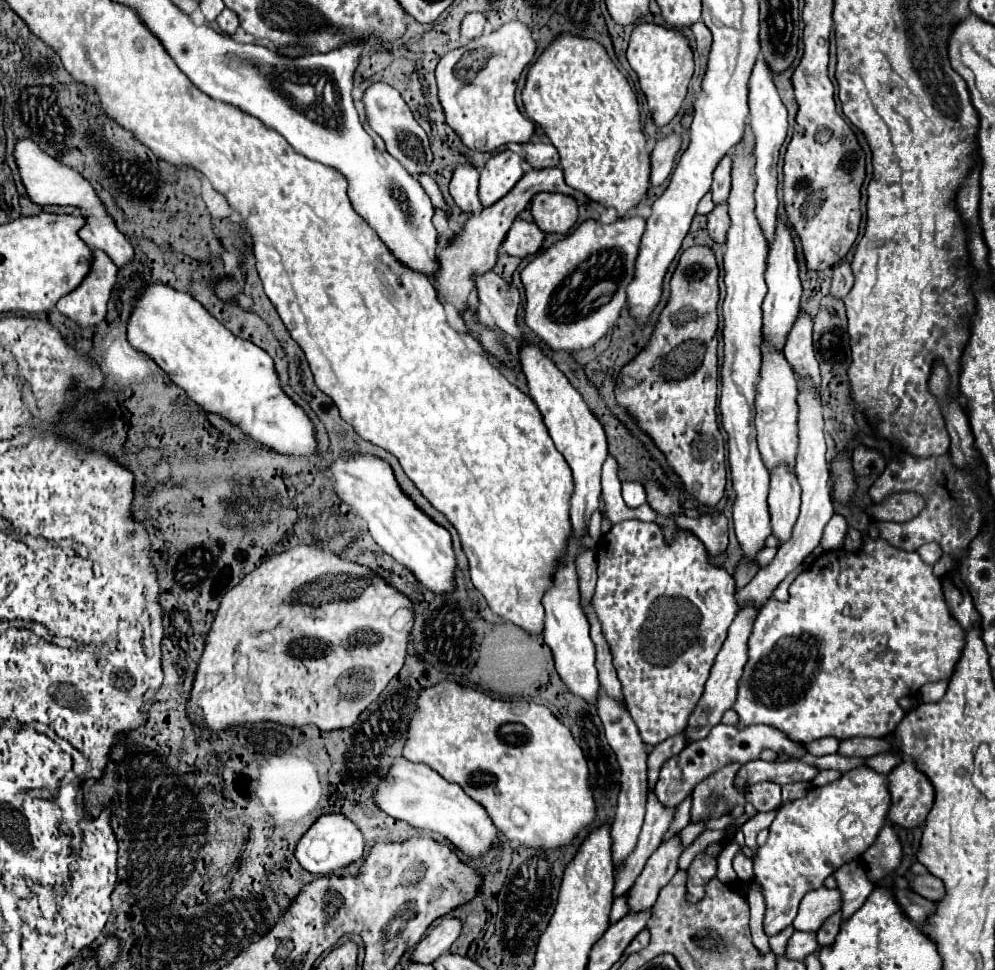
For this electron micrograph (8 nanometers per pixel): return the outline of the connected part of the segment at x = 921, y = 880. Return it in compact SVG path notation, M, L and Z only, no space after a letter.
M930 873L914 877L914 879L910 881L910 887L914 887L914 891L916 891L918 895L928 897L928 899L932 899L932 901L940 901L940 899L944 897L944 893L946 893L944 883L940 883L938 877L934 877L934 875L930 875Z

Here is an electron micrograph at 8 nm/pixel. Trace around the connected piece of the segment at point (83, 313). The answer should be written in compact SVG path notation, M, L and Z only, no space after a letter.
M96 249L90 275L82 281L80 287L64 295L56 303L56 309L72 319L78 327L98 325L106 317L106 303L112 295L116 279L118 267L106 253Z

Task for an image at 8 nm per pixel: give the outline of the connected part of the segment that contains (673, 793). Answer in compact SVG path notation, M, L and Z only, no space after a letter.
M718 723L712 727L708 737L704 737L702 741L690 743L676 757L670 757L668 761L664 761L658 783L656 783L656 795L660 797L660 803L664 803L666 807L680 805L680 801L684 801L694 791L694 787L700 781L704 781L706 777L710 777L712 773L716 773L722 767L728 767L732 763L746 765L748 761L760 759L760 753L764 749L772 749L776 753L786 753L790 759L802 759L808 753L806 745L802 741L790 741L790 737L786 733L780 733L780 729L770 727L770 725L748 725L744 729L738 729L736 725Z

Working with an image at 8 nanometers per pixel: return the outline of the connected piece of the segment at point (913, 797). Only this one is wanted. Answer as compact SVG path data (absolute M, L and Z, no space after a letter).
M904 759L888 775L892 807L888 813L890 823L902 827L922 825L934 805L934 787L914 761Z

